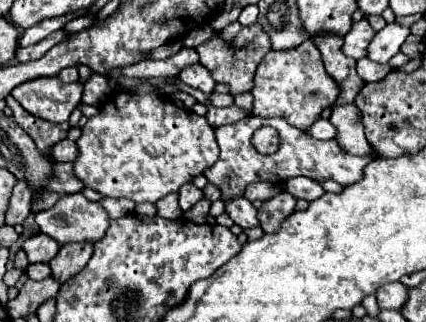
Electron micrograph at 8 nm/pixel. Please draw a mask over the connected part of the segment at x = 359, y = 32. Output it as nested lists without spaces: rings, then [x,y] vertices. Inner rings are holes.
[[[367,20],[353,22],[353,28],[345,34],[345,44],[343,44],[345,56],[351,56],[355,60],[363,58],[367,54],[367,46],[373,36],[375,36],[375,30]]]

